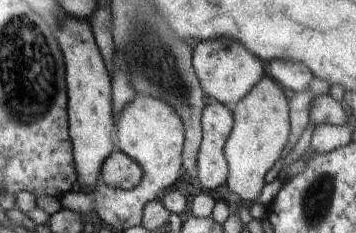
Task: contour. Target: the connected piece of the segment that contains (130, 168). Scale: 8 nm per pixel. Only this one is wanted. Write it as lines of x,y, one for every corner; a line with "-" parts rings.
117,151
104,163
104,173
101,174
101,179
107,190
132,190
144,181
144,170
125,152

